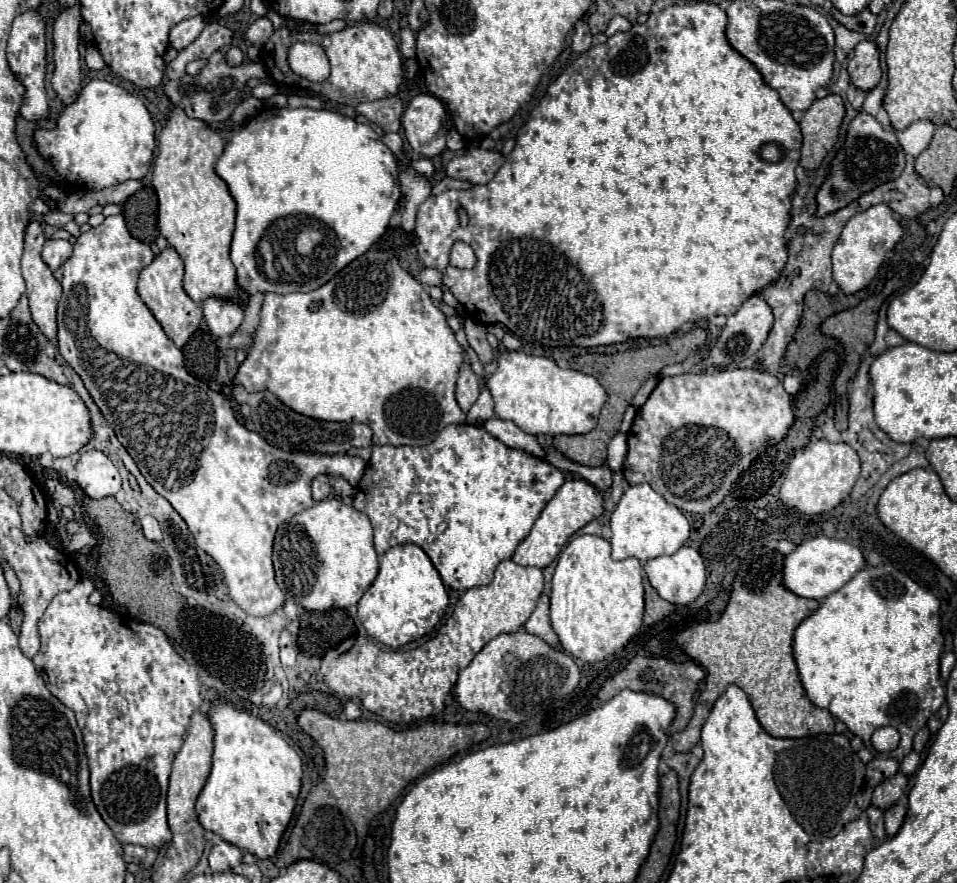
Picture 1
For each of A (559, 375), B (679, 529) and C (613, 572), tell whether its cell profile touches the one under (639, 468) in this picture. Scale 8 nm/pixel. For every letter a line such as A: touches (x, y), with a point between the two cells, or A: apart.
A: apart
B: touches (660, 494)
C: apart

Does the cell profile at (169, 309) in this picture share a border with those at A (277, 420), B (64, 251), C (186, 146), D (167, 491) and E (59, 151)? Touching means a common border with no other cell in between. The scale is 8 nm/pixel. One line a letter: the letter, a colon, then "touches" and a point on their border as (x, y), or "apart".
A: apart
B: apart
C: touches (183, 275)
D: touches (149, 308)
E: apart

